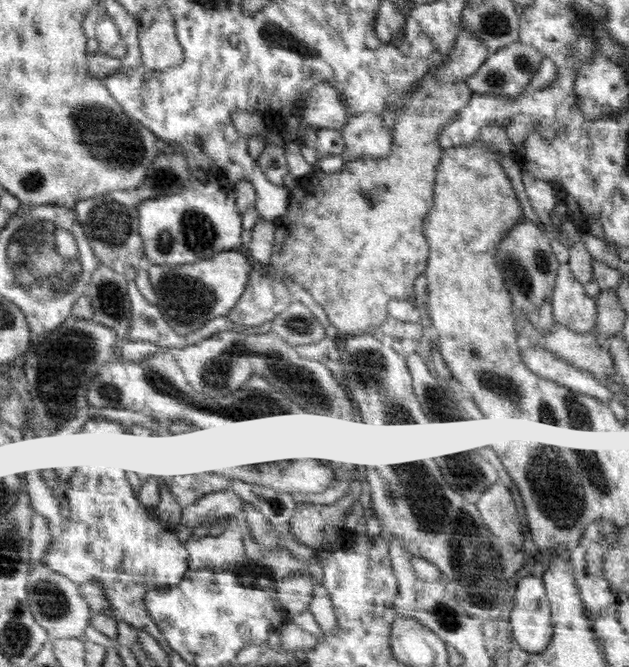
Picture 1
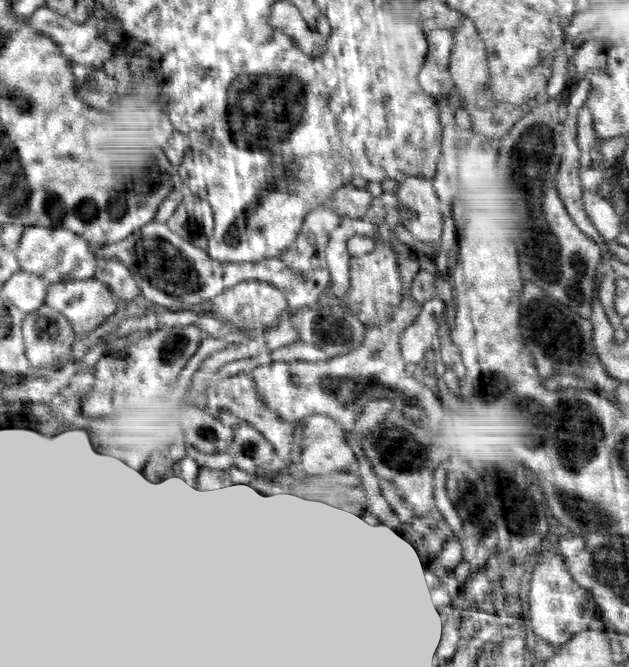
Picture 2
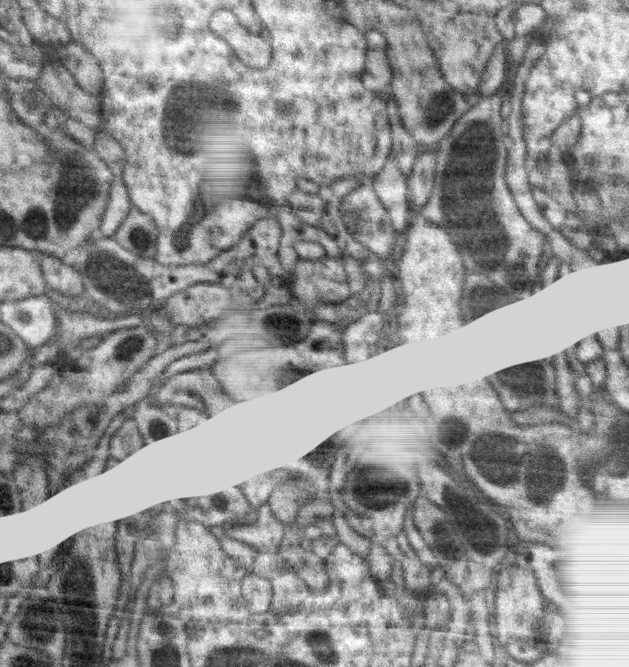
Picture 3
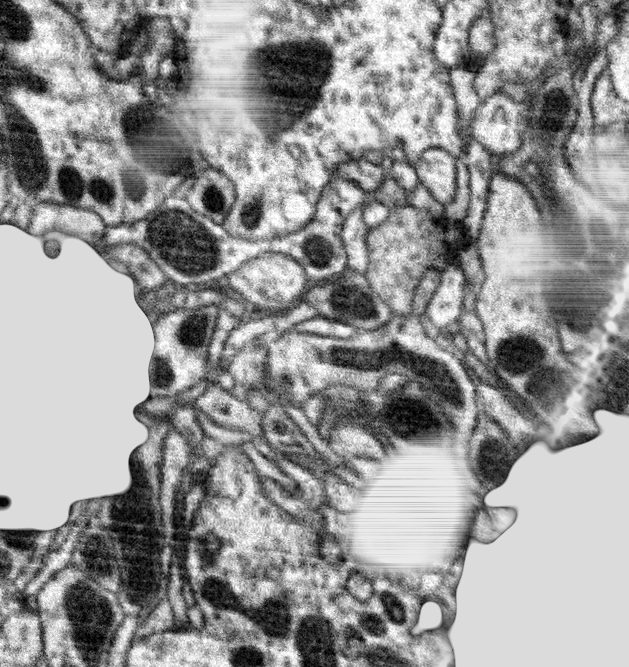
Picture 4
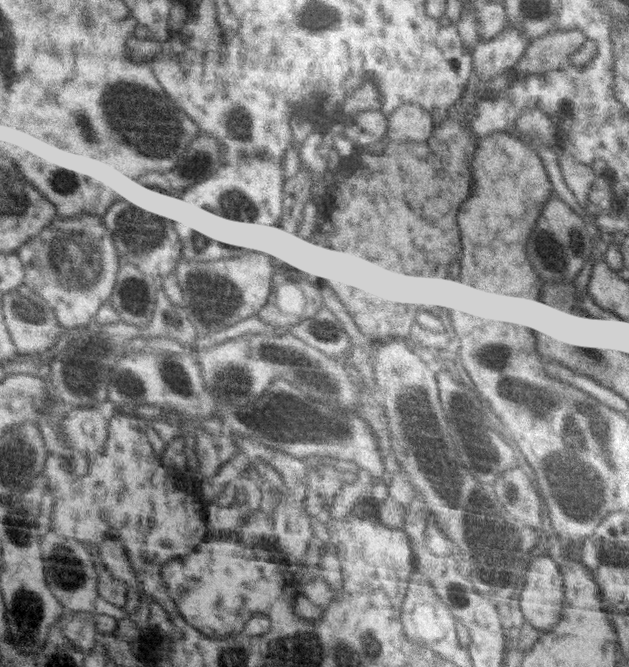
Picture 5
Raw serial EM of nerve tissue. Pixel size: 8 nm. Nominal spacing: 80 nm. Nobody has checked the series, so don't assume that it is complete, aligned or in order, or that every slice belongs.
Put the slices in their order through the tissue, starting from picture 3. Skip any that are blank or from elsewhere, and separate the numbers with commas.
3, 2, 4, 5, 1

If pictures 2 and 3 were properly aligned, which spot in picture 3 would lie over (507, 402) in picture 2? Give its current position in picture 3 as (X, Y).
(475, 441)

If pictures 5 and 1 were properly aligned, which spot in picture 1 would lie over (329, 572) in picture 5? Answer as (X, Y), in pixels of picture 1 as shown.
(315, 599)

